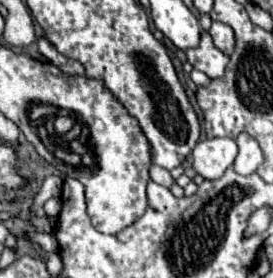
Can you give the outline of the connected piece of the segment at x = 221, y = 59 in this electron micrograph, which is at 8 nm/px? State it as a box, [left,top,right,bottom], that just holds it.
[185,31,229,79]

